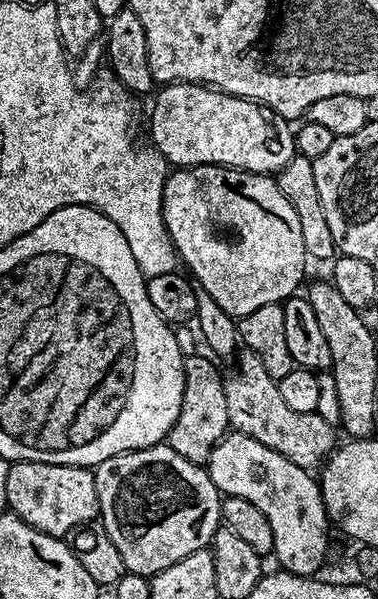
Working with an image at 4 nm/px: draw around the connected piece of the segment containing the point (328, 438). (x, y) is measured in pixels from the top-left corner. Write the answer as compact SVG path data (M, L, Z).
M242 350L237 353L237 360L238 369L225 377L231 429L248 434L248 438L256 438L256 442L268 446L268 450L284 454L288 462L296 462L296 466L307 470L321 469L336 447L335 425L324 422L318 412L288 410L277 380L273 380L268 370L264 370L264 362L260 362L256 354Z

